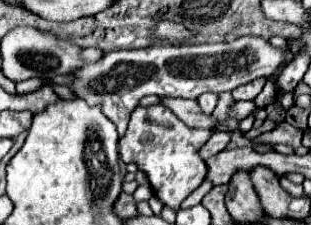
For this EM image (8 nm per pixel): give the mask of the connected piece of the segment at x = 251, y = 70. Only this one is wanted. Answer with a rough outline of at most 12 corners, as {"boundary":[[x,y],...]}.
{"boundary":[[263,37],[105,53],[69,89],[123,137],[145,95],[197,99],[271,79]]}

